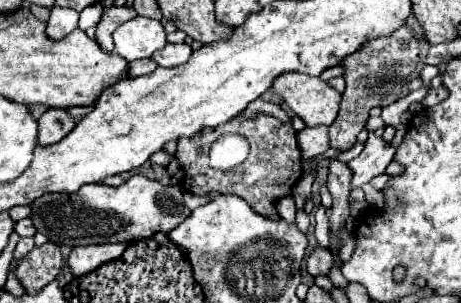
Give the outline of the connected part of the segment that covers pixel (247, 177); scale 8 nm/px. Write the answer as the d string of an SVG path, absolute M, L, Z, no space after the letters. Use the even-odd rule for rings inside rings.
M257 115L255 119L243 119L235 117L227 121L225 125L219 125L219 129L203 129L199 137L183 137L177 141L177 153L175 159L179 161L179 167L183 171L181 187L193 195L205 195L207 191L217 193L237 193L241 195L257 213L261 213L267 219L281 219L277 211L277 203L291 195L293 185L301 179L303 167L301 167L301 151L297 145L297 133L293 125L281 123L275 117L269 115ZM225 133L239 133L243 135L249 145L251 153L243 165L231 171L215 171L207 165L207 155L213 139Z

